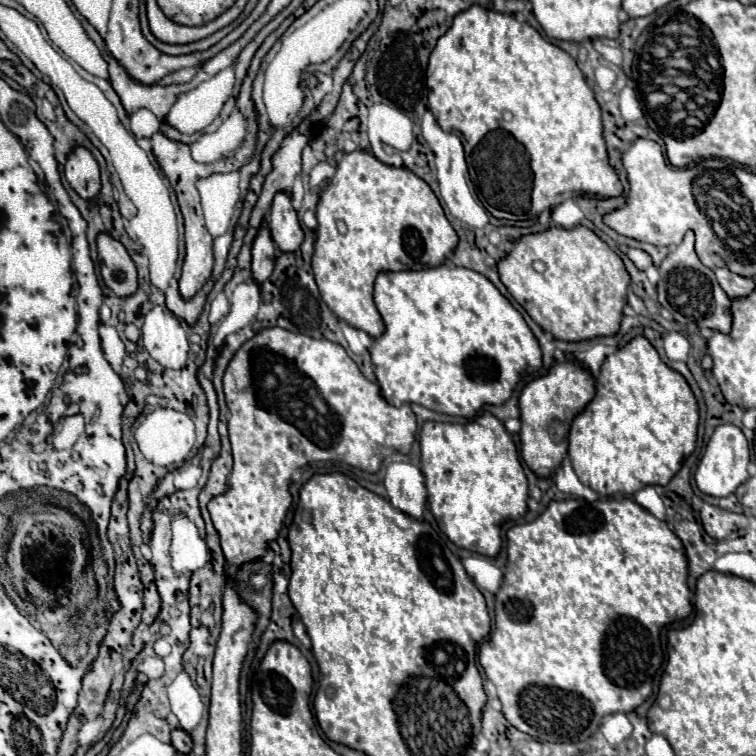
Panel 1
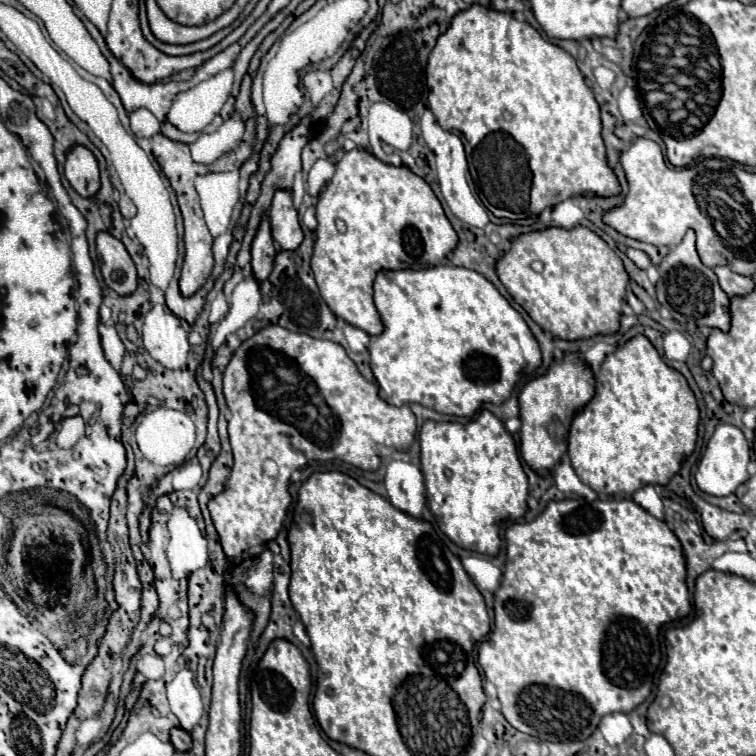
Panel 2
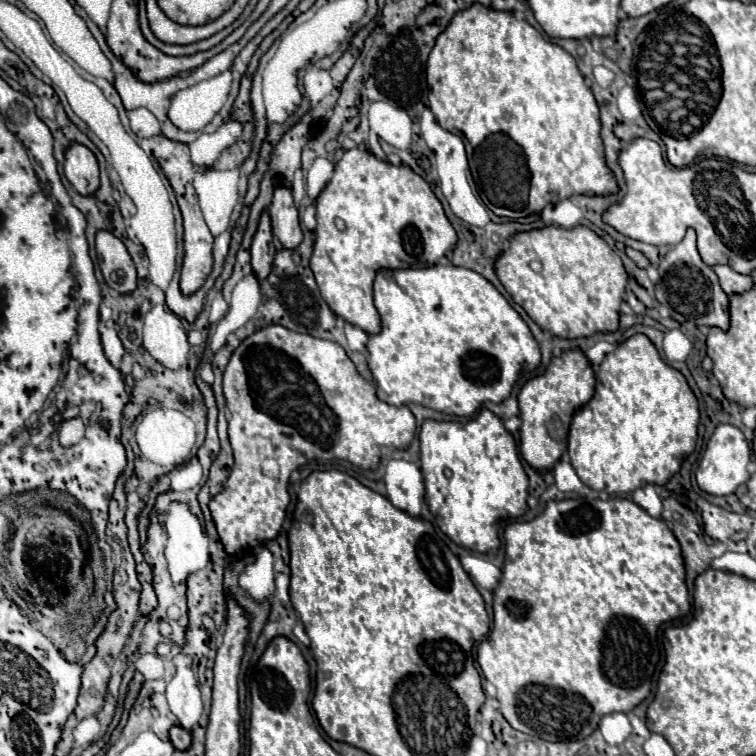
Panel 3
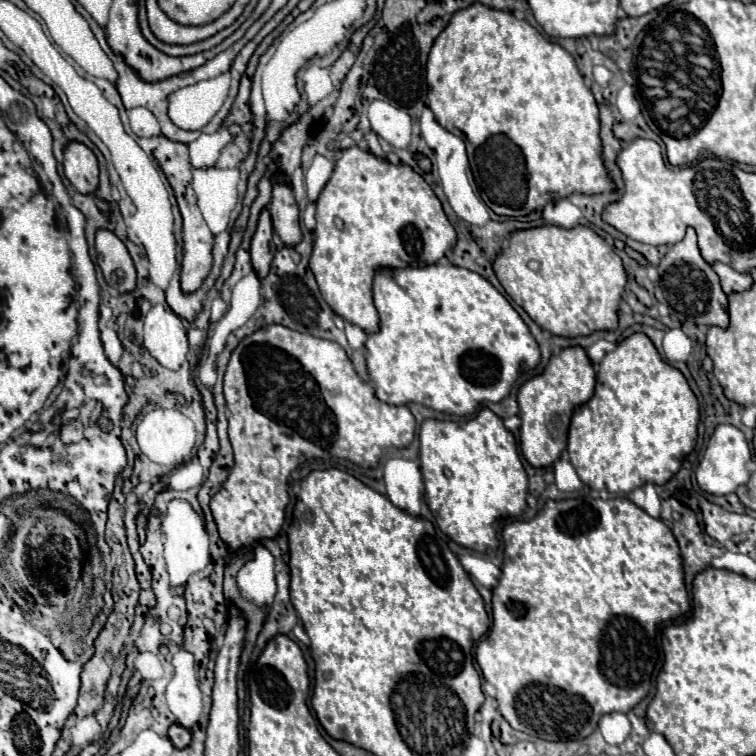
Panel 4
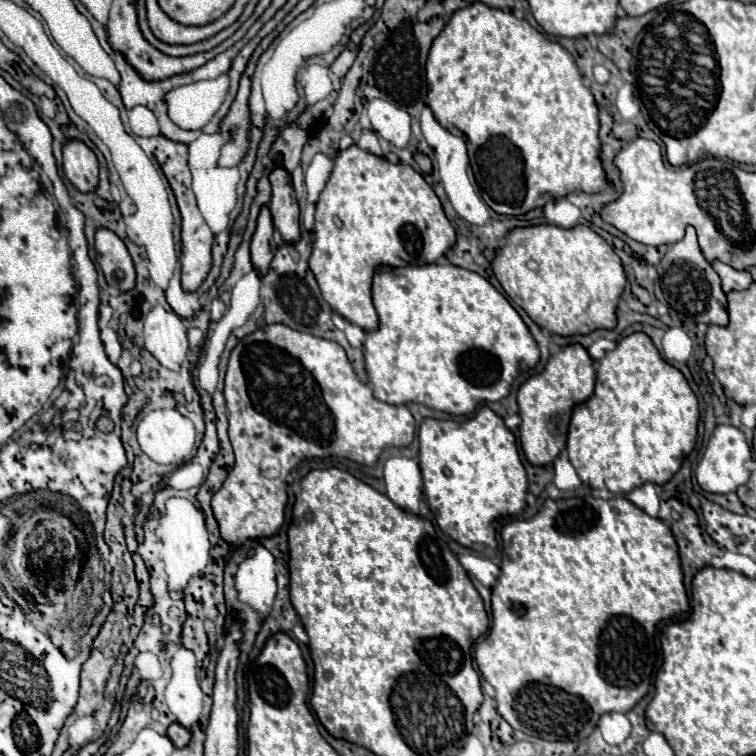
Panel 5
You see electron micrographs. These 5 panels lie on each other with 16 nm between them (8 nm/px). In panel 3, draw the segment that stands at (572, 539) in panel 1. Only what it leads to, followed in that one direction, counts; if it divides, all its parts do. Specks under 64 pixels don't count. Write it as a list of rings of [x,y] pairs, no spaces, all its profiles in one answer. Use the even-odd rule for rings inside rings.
[[[630,498],[550,500],[534,520],[510,524],[504,532],[504,540],[506,540],[506,562],[500,586],[494,590],[494,628],[488,634],[488,640],[480,642],[478,646],[478,664],[486,680],[496,686],[500,712],[512,728],[548,742],[584,740],[598,728],[602,716],[612,712],[626,714],[632,708],[636,708],[650,694],[658,674],[662,672],[664,654],[658,646],[658,628],[660,624],[676,620],[678,616],[686,616],[690,612],[690,596],[686,588],[686,572],[680,542],[662,520],[652,518]]]

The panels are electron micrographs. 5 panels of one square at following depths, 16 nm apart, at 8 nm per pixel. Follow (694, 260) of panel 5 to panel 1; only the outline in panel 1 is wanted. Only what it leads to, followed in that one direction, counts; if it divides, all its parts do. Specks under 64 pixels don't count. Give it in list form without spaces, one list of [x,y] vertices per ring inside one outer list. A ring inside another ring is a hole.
[[[688,232],[682,240],[682,244],[678,244],[676,248],[670,250],[670,254],[662,260],[660,268],[660,300],[662,306],[672,314],[672,318],[680,324],[680,326],[688,326],[688,324],[696,324],[698,328],[710,328],[710,330],[718,330],[722,334],[728,334],[732,328],[732,300],[728,300],[728,296],[724,296],[724,290],[720,288],[714,272],[710,268],[706,268],[694,250],[694,234]]]

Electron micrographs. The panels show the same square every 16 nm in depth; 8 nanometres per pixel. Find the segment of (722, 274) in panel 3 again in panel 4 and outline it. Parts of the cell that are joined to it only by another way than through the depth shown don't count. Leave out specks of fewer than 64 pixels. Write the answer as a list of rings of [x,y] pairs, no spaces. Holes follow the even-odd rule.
[[[714,264],[712,268],[714,268],[714,272],[718,274],[720,284],[722,284],[722,290],[724,290],[726,294],[750,290],[750,286],[754,284],[752,278],[750,278],[750,274],[740,274],[740,272],[728,268],[726,264]]]

